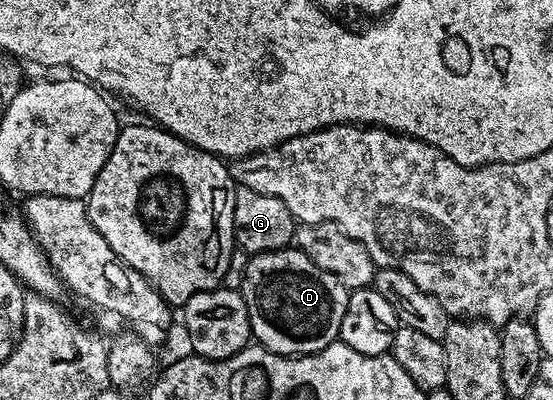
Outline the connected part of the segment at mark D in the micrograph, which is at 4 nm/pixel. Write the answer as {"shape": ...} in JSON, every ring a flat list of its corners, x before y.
{"shape":[[288,247,254,254,244,271,241,292,245,307,249,311,251,336,264,349,281,353,284,357,294,357,304,353,316,353,339,340,341,319,345,319,349,291,341,283,341,279,337,279,337,275,321,271,321,267,317,267,317,263,313,263,313,259,309,259,299,249]]}

